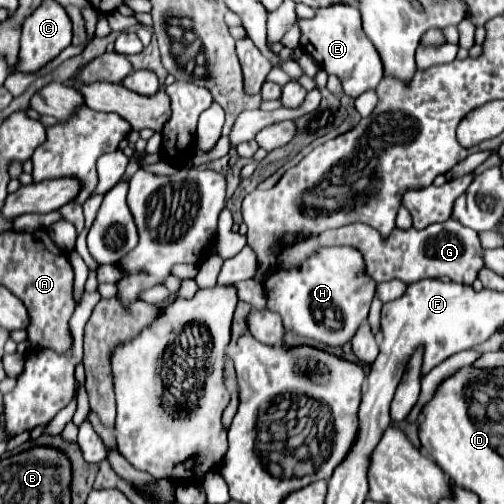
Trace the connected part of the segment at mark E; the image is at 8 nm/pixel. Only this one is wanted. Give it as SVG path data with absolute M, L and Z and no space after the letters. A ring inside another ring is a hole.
M332 4L328 8L316 10L312 20L302 20L302 38L300 44L304 50L312 52L312 58L328 72L336 74L342 80L344 94L358 98L360 94L374 90L382 80L382 60L374 44L364 36L360 10L348 4Z

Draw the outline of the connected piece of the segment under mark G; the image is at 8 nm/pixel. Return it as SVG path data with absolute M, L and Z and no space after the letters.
M448 218L446 222L440 222L440 224L430 224L424 230L394 228L388 238L382 238L380 232L360 222L336 228L336 230L326 230L316 238L310 238L310 240L304 240L302 244L286 248L278 258L278 266L294 268L296 264L300 264L300 260L314 256L320 248L326 248L326 246L354 246L356 250L360 250L360 254L364 256L364 272L376 282L398 278L406 284L412 284L424 278L450 278L452 282L472 284L480 268L484 266L478 234L462 226L454 218Z

